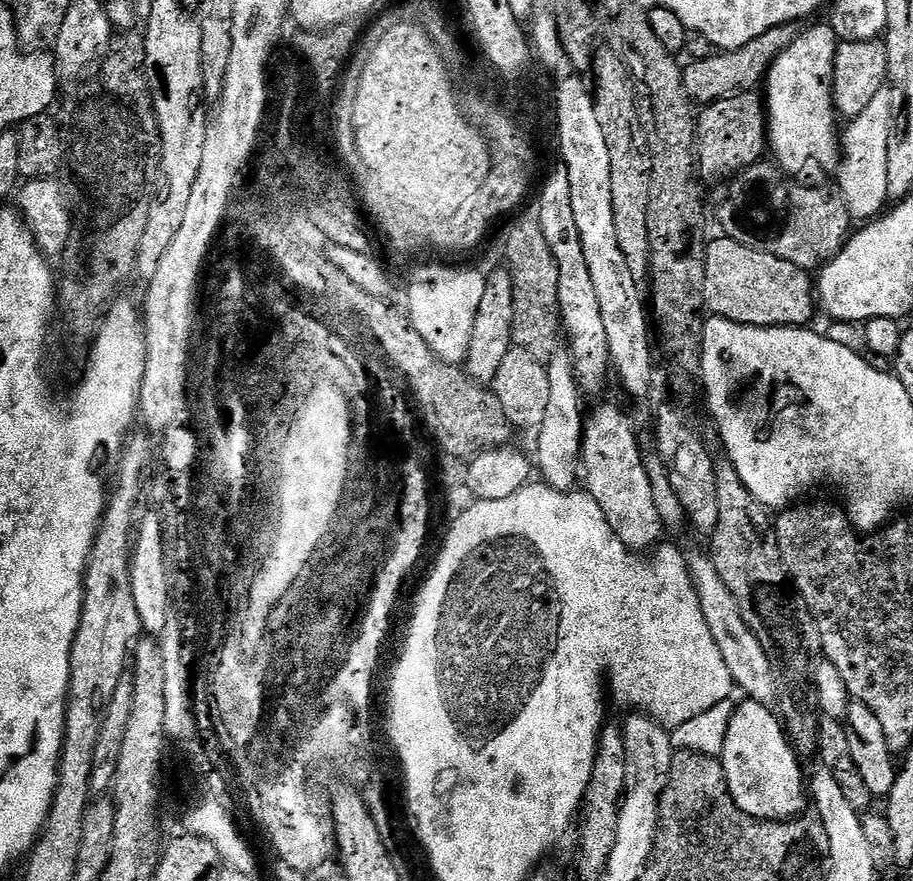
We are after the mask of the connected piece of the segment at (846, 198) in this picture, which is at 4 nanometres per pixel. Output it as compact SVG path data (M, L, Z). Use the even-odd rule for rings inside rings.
M885 86L874 94L870 106L852 120L842 132L842 155L838 161L840 189L838 195L856 222L871 222L885 211L889 203L886 188L886 142L890 126L890 90Z

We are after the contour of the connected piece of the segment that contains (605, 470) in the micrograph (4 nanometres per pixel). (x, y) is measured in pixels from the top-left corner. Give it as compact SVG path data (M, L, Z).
M604 404L596 417L585 419L584 444L580 447L582 468L588 472L587 491L596 499L610 530L629 550L652 550L661 543L660 532L665 531L654 506L645 457L640 456L636 432L632 424L612 404Z

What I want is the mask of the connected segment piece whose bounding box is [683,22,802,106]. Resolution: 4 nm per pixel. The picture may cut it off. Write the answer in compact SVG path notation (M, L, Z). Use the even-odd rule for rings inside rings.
M796 22L774 26L766 30L766 34L754 38L754 42L746 42L746 46L735 48L733 52L720 50L710 58L685 63L683 69L686 94L697 105L707 106L719 100L729 100L739 92L759 89L765 83L772 63L800 37L801 31L801 25Z

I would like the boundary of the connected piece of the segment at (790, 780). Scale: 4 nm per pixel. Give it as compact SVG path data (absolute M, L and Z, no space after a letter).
M745 699L736 704L736 713L730 718L730 730L726 734L726 746L718 757L722 765L722 780L734 802L747 816L754 820L791 820L803 813L806 804L806 776L800 773L796 761L797 749L786 735L781 717L769 705L759 704L756 700Z

